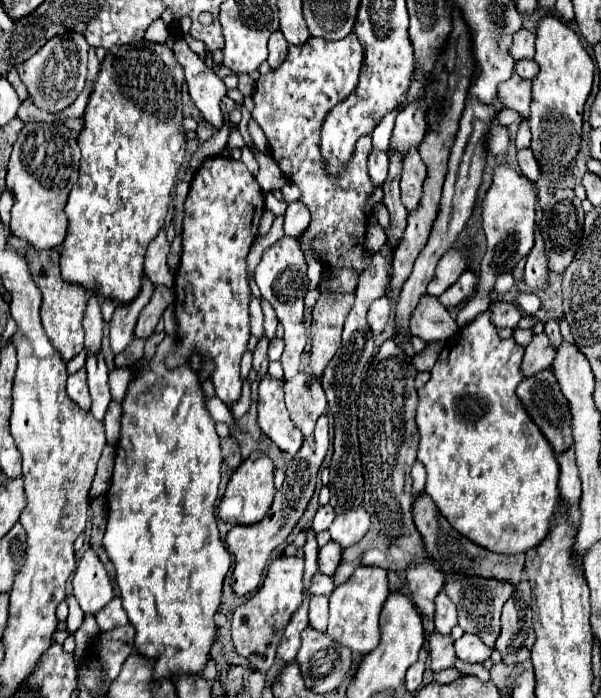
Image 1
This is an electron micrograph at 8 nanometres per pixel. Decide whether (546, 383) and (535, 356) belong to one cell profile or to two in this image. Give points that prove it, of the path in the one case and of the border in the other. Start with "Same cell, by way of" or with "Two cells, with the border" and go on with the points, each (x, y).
Two cells, with the border (526, 377), (532, 377), (532, 375), (536, 375), (536, 373), (540, 373), (540, 371), (545, 371), (546, 369), (548, 369)

